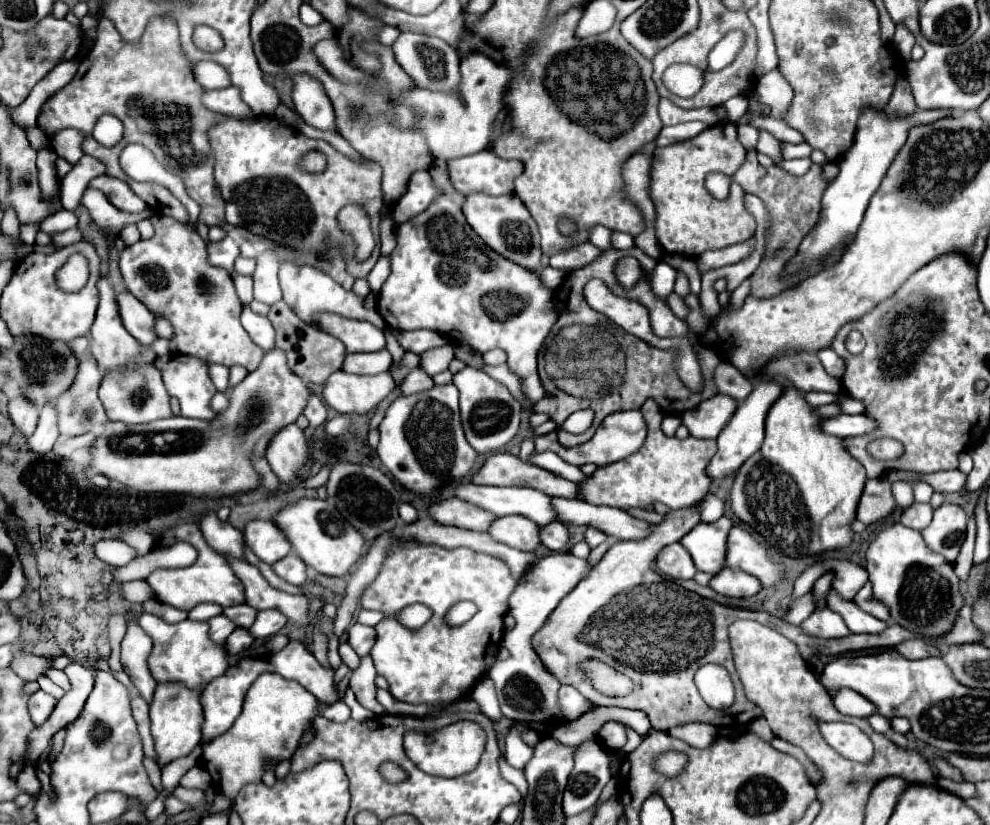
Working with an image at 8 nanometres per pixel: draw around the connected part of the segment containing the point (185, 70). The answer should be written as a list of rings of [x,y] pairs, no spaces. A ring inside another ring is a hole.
[[[154,16],[146,26],[140,44],[124,44],[112,22],[102,18],[98,20],[98,38],[94,42],[94,50],[80,64],[76,78],[52,98],[48,98],[48,102],[44,102],[38,116],[38,126],[46,134],[58,132],[62,128],[76,128],[84,132],[86,154],[106,164],[108,176],[124,180],[150,208],[160,208],[160,214],[172,216],[178,222],[188,222],[186,208],[176,202],[176,198],[172,198],[164,186],[136,182],[122,172],[118,164],[122,148],[130,142],[146,146],[160,164],[184,180],[188,196],[202,208],[200,220],[208,226],[220,226],[224,222],[224,200],[214,184],[214,158],[210,154],[206,132],[210,124],[224,116],[208,112],[202,106],[200,96],[204,90],[198,86],[198,82],[194,82],[190,66],[192,64],[180,54],[178,24],[172,16]],[[102,114],[112,114],[124,124],[124,136],[112,148],[104,148],[92,138],[92,128]]]

